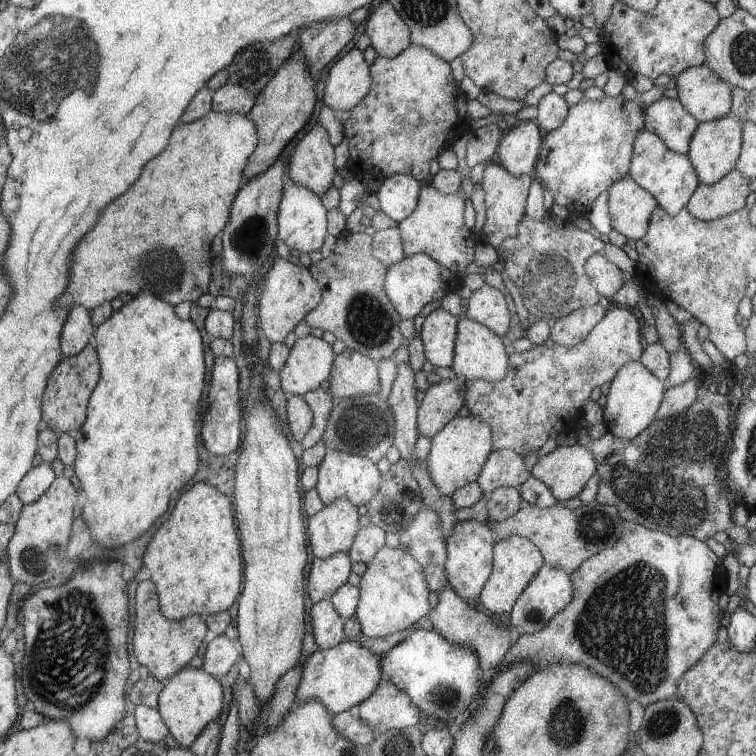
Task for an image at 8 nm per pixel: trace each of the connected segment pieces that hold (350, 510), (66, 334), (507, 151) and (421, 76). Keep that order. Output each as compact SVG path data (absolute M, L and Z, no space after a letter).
M345 497L323 507L309 519L310 549L315 558L326 559L337 553L348 553L356 541L358 510Z
M74 306L62 330L61 348L64 357L74 357L85 349L90 336L94 334L93 322L84 306Z
M525 120L502 137L496 159L514 176L536 174L542 136L534 120Z
M411 44L396 58L378 56L369 68L373 85L370 86L366 98L352 110L338 111L336 114L338 122L344 128L344 136L348 138L348 170L362 182L370 180L370 175L387 178L400 173L410 174L418 179L418 182L428 180L432 160L435 161L438 152L442 150L442 140L446 140L446 144L450 142L450 138L456 140L462 132L466 132L468 119L470 120L466 112L466 100L456 100L460 96L460 90L452 80L450 64L438 58L438 55L428 48Z

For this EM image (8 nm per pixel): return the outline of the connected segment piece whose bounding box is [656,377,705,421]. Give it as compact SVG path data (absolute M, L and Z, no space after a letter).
M695 377L684 382L684 384L680 384L680 386L669 388L668 392L664 394L664 400L658 410L656 421L672 418L692 406L693 402L697 400L697 395L704 381L705 379L699 380Z

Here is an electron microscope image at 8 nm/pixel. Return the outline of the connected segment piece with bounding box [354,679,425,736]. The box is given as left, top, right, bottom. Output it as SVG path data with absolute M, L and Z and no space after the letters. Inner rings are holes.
M387 679L382 680L373 696L354 712L375 730L376 736L391 729L408 729L425 721L409 694Z

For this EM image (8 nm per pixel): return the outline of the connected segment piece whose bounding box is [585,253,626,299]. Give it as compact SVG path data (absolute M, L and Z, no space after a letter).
M595 253L589 261L585 263L585 270L593 280L597 290L607 299L612 298L614 294L625 284L624 272L611 264L604 254Z

